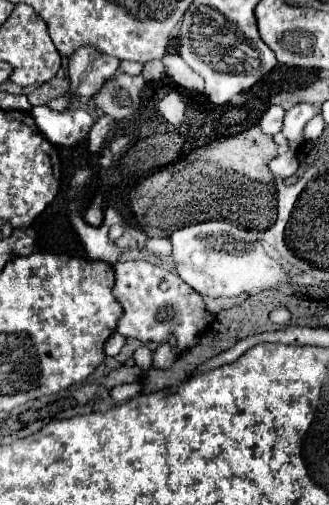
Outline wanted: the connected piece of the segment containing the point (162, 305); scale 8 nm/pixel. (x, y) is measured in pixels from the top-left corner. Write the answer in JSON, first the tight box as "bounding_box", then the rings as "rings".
{"bounding_box":[115,260,205,350],"rings":[[[123,260],[115,264],[115,300],[121,304],[123,314],[117,322],[117,332],[125,338],[161,344],[169,336],[177,338],[179,350],[189,350],[197,344],[199,332],[205,328],[205,304],[201,296],[189,288],[175,272],[153,266],[145,260]]]}

